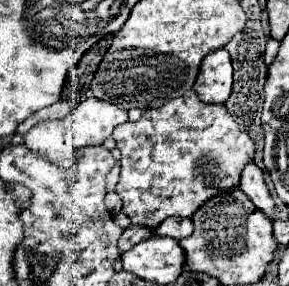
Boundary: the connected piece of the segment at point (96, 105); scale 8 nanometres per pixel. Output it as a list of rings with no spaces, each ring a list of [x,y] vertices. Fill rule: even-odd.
[[[95,98],[83,100],[67,118],[63,120],[47,120],[37,126],[33,126],[25,134],[25,144],[49,158],[51,162],[57,162],[61,166],[71,166],[75,162],[75,150],[87,144],[101,144],[105,138],[111,136],[111,132],[127,120],[127,112],[119,106]]]

